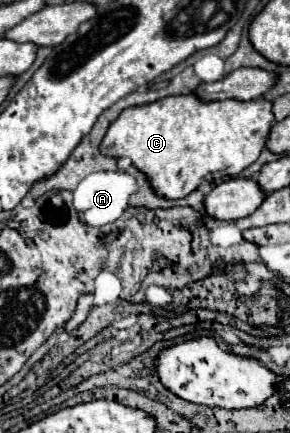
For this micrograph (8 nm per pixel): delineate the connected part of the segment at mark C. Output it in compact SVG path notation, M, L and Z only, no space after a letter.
M179 94L123 110L109 126L99 148L113 158L129 156L131 162L149 176L157 194L185 198L205 184L205 180L233 178L253 164L265 148L265 138L269 138L273 124L273 102L265 98L249 102L233 98L201 102L197 94Z

